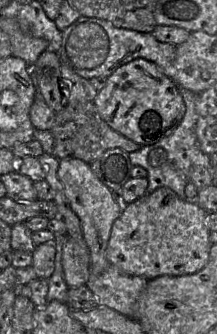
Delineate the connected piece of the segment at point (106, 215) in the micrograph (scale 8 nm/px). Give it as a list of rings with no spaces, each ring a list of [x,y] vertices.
[[[77,158],[60,159],[57,176],[73,212],[79,217],[90,252],[91,274],[99,275],[111,265],[106,259],[106,249],[112,226],[120,217],[122,206],[113,199],[112,191],[91,170],[90,163]]]

